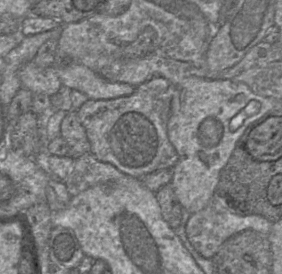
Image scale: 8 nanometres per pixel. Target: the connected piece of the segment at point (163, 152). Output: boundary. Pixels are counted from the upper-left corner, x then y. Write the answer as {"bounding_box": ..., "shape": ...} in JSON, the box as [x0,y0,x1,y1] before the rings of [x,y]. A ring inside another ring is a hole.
{"bounding_box":[78,77,177,179],"shape":[[[163,77],[152,78],[129,95],[108,100],[88,99],[78,110],[92,155],[122,173],[141,179],[146,174],[172,169],[177,152],[168,137],[170,107],[176,86]]]}

